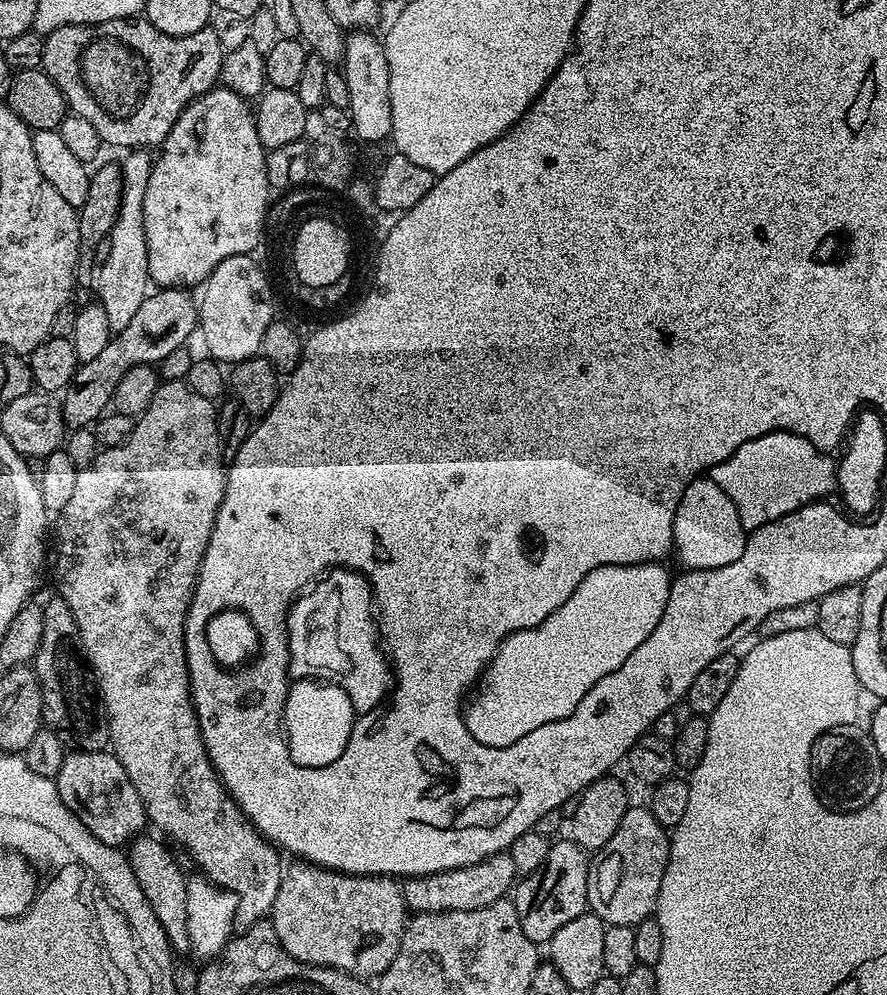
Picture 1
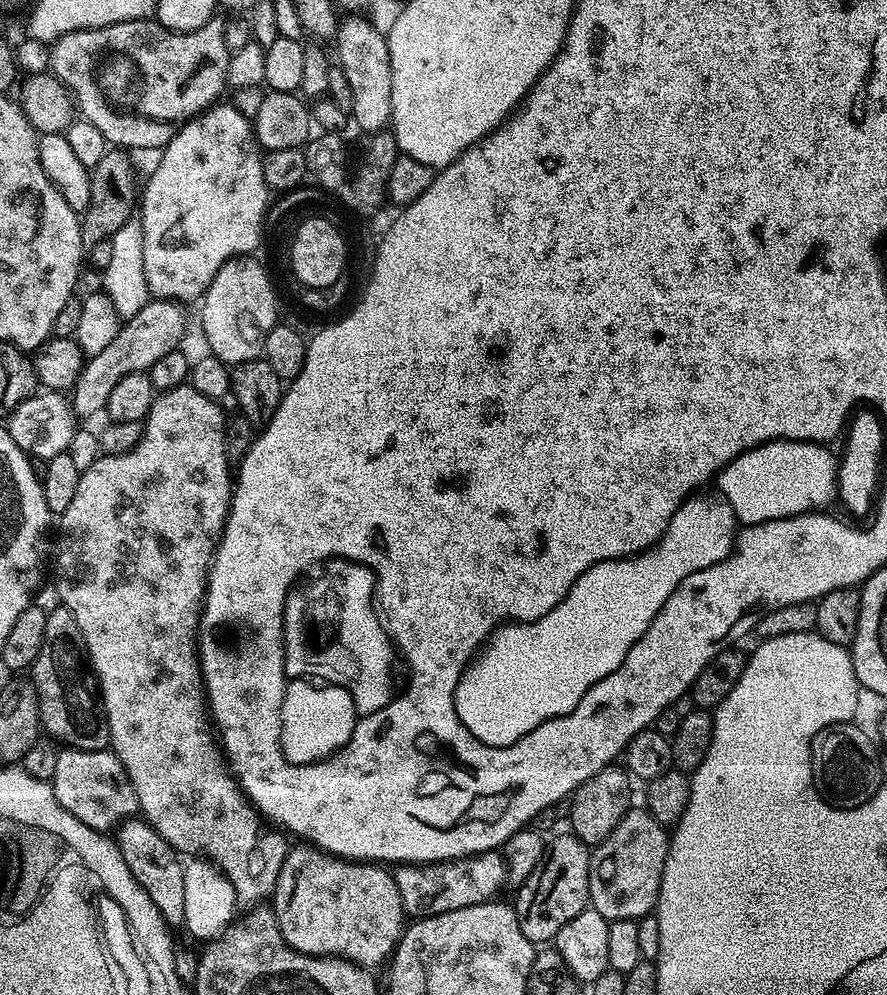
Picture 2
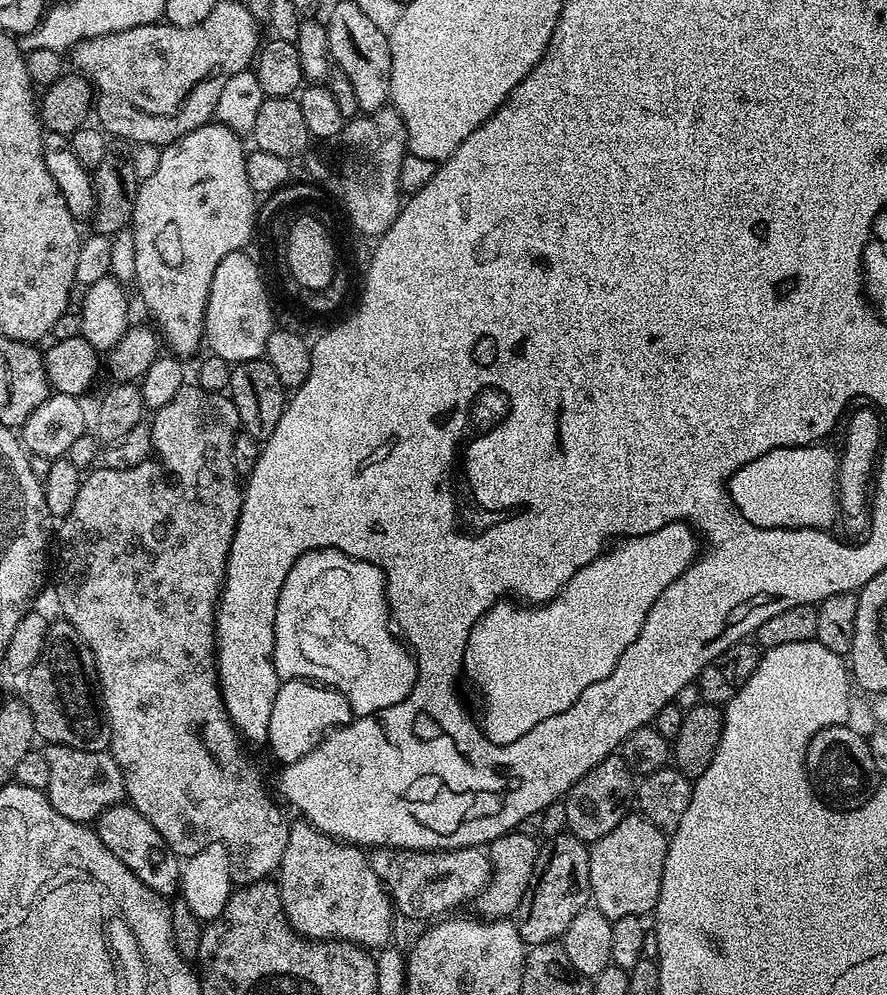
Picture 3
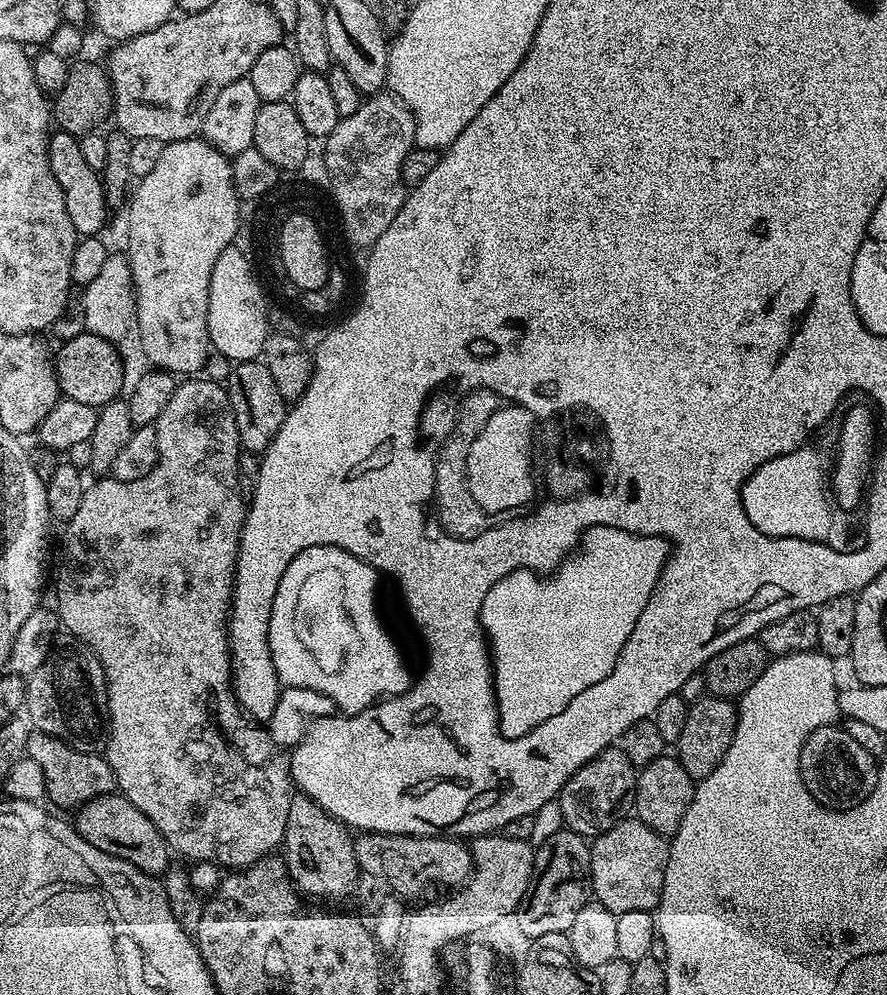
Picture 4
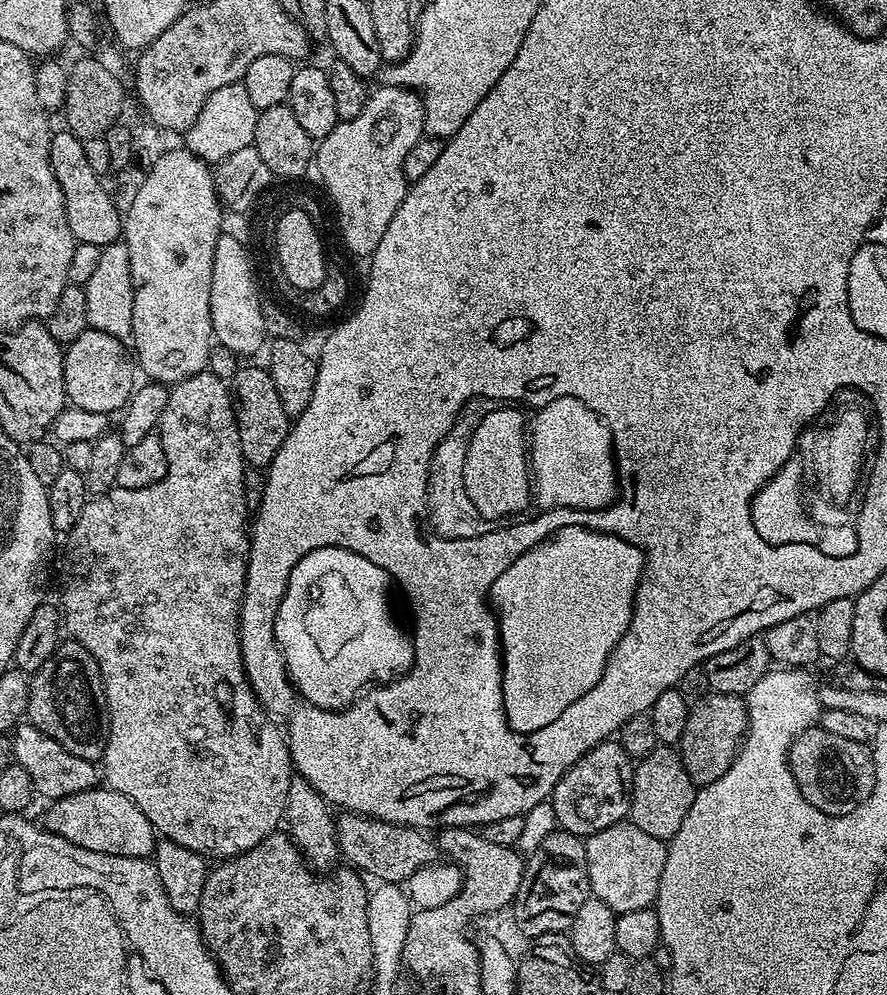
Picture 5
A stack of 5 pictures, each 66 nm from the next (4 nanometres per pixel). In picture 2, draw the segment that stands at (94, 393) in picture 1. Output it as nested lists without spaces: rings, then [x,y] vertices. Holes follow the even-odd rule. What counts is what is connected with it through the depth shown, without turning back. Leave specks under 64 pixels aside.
[[[149,299],[148,304],[142,306],[142,310],[138,310],[138,314],[127,317],[121,323],[114,342],[110,342],[110,346],[106,346],[102,354],[87,357],[82,374],[70,396],[72,410],[77,417],[92,416],[95,412],[103,413],[107,406],[107,399],[110,398],[110,392],[114,386],[118,385],[118,382],[122,381],[122,378],[128,374],[147,373],[148,368],[154,366],[158,358],[162,358],[162,354],[170,354],[181,347],[180,339],[184,336],[184,314],[179,308],[181,307],[177,303],[168,300]]]

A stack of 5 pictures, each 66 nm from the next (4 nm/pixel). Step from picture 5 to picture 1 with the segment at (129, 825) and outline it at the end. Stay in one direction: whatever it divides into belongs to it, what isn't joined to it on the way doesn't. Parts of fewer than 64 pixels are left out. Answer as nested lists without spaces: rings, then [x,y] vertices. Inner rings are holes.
[[[137,835],[131,841],[126,852],[128,865],[134,870],[134,878],[138,878],[138,882],[142,886],[142,894],[146,894],[146,902],[150,902],[150,910],[154,910],[154,918],[158,918],[169,945],[177,953],[187,953],[189,951],[189,938],[186,916],[186,873],[184,874],[183,870],[180,869],[179,862],[172,857],[171,850],[167,848],[169,845],[163,839],[160,839],[161,841],[155,840],[152,836],[144,835]]]

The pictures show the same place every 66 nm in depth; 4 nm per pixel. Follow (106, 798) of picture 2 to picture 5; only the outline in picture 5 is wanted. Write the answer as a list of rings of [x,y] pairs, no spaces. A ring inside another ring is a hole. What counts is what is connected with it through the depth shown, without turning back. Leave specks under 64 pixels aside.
[[[31,722],[17,724],[11,733],[10,756],[15,763],[22,766],[22,770],[26,770],[26,774],[30,774],[37,793],[41,797],[44,795],[45,801],[61,800],[70,794],[97,787],[98,768],[93,761],[70,754],[70,750],[54,742],[54,738],[35,728]]]

